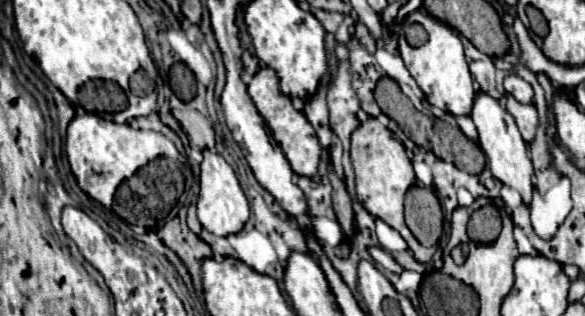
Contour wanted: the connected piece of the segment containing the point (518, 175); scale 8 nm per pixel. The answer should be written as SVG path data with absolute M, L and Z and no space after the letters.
M478 92L474 98L474 106L472 106L472 120L480 132L478 142L482 152L486 154L486 162L490 172L506 186L516 188L522 194L524 204L530 204L532 200L532 162L524 144L524 138L518 132L518 126L512 118L512 114L500 106L500 102L492 96L488 96L486 92Z

